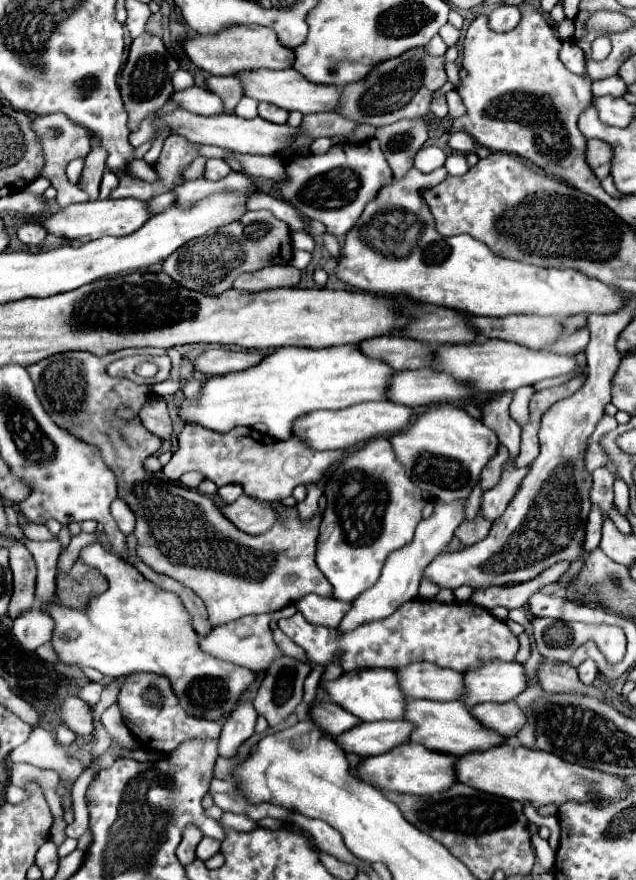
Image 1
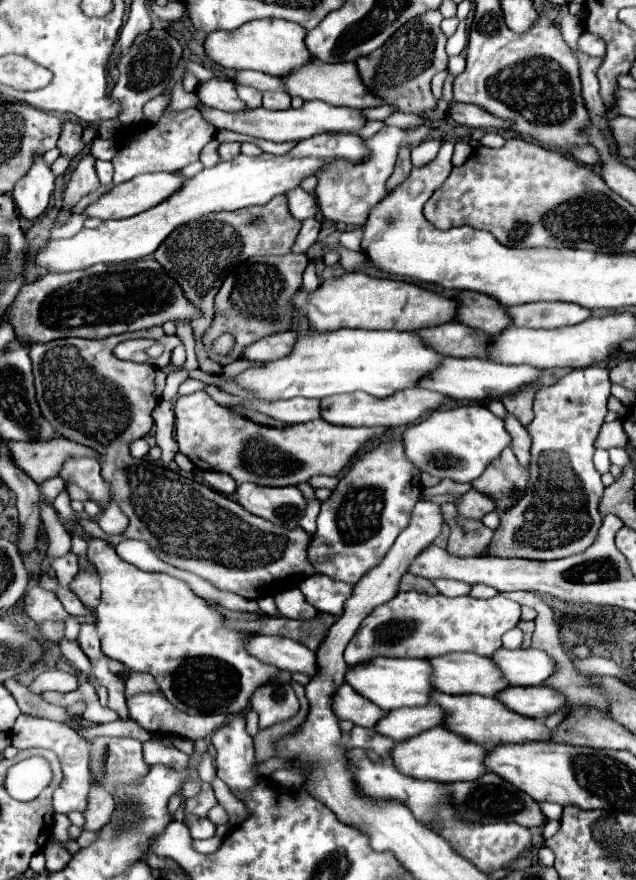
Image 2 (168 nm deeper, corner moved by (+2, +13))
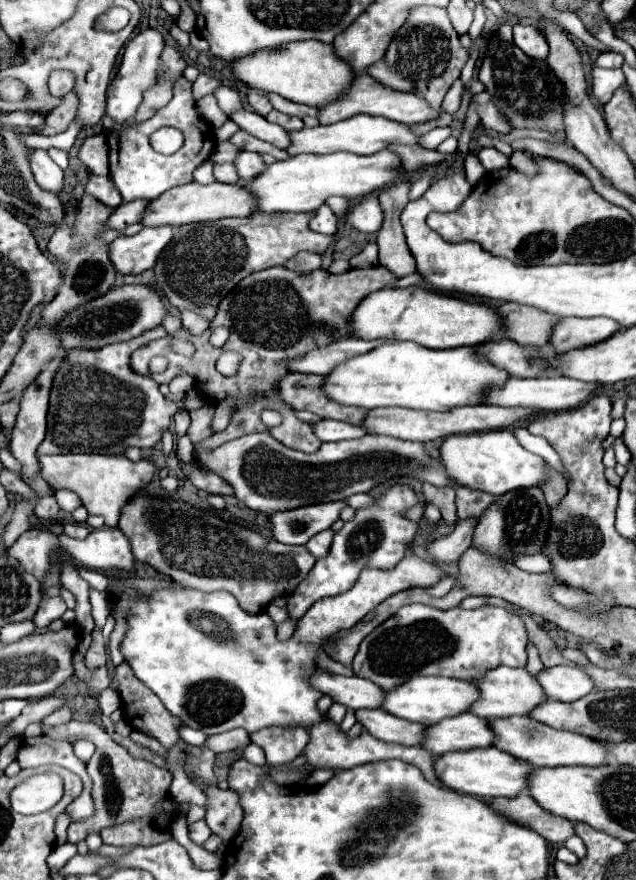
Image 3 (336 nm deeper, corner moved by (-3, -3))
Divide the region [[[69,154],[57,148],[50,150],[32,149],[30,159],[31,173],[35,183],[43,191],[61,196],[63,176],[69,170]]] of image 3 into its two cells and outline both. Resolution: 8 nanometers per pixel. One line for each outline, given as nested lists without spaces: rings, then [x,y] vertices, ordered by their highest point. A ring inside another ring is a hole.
[[[50,148],[48,150],[49,157],[61,168],[61,170],[64,170],[64,172],[67,172],[69,170],[69,154],[68,152],[64,152],[63,150],[58,150],[57,148]]]
[[[32,149],[30,167],[39,188],[52,195],[61,196],[63,176],[66,175],[66,172],[53,162],[47,150]]]

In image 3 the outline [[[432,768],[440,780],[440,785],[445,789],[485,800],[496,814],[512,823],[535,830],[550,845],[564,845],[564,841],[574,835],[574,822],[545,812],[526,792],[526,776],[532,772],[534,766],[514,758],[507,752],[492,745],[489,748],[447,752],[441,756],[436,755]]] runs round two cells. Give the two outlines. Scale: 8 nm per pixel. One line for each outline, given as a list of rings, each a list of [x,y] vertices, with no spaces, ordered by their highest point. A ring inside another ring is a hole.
[[[491,745],[489,748],[473,748],[436,755],[432,768],[440,780],[440,785],[445,789],[486,800],[495,797],[512,798],[526,791],[526,776],[532,772],[534,766]]]
[[[526,791],[512,798],[495,797],[485,801],[496,814],[535,830],[550,845],[564,845],[564,841],[574,835],[574,822],[545,812]]]

